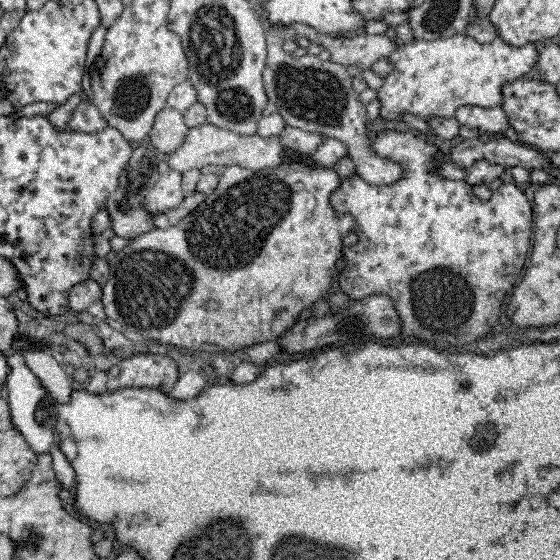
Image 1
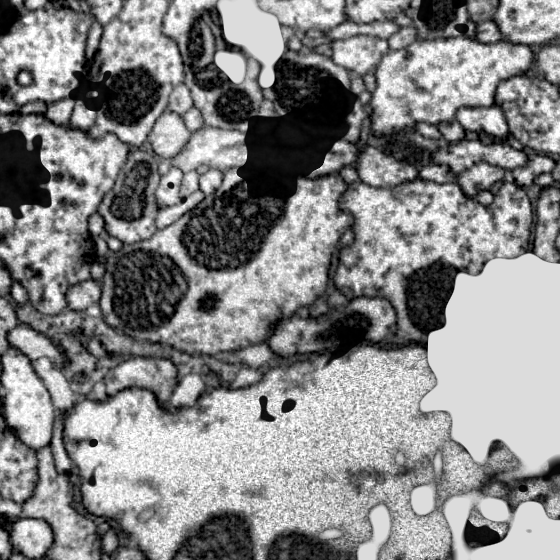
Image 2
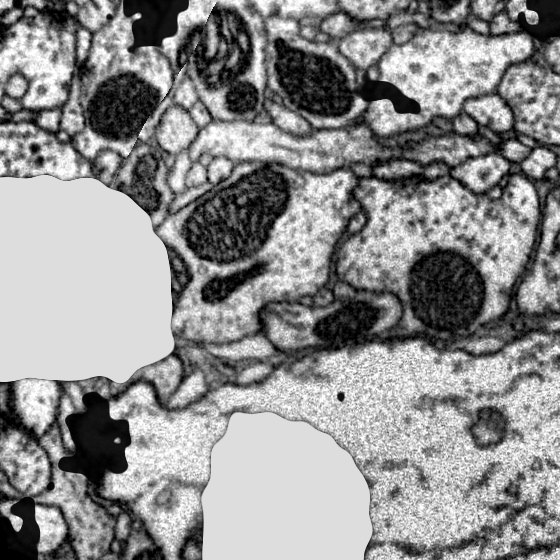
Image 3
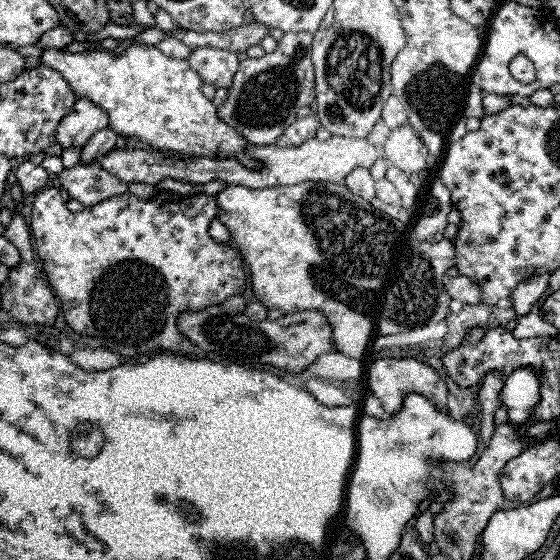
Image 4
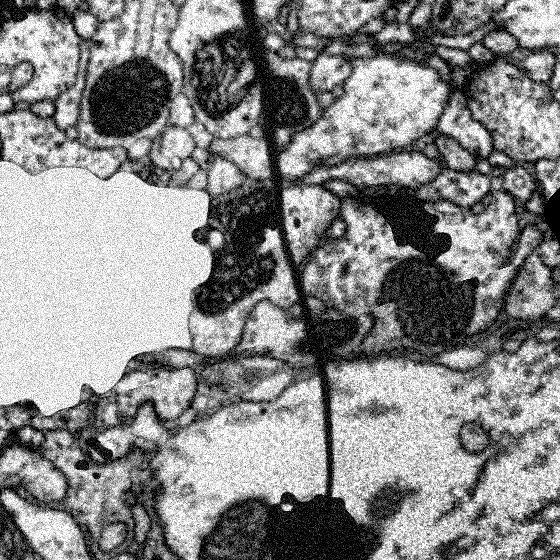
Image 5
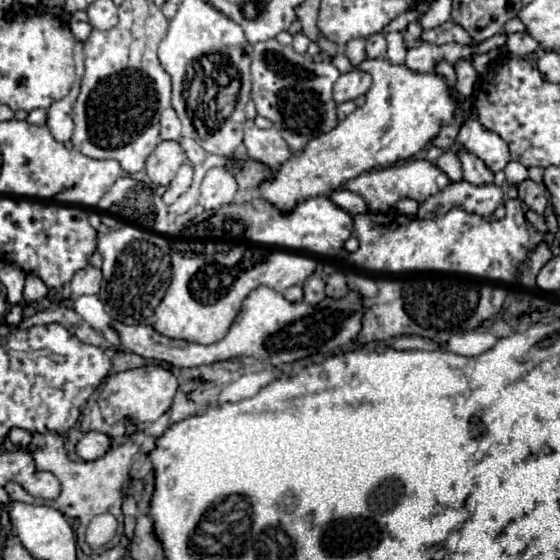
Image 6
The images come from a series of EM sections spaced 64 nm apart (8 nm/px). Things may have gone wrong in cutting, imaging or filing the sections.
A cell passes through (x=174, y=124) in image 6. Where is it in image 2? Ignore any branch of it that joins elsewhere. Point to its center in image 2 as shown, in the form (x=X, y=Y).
(x=181, y=101)

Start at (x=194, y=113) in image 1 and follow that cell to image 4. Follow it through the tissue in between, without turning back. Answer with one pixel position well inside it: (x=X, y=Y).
(x=377, y=136)

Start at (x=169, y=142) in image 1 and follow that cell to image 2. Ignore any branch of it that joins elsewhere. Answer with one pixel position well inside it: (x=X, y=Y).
(x=169, y=136)

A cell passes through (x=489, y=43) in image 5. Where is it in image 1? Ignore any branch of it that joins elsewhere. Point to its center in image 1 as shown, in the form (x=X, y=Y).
(x=481, y=30)

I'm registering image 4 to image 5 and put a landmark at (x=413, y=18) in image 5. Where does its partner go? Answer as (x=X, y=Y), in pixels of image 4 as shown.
(x=131, y=15)

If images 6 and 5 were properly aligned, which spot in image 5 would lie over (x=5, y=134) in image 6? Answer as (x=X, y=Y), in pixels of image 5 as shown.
(x=5, y=123)

